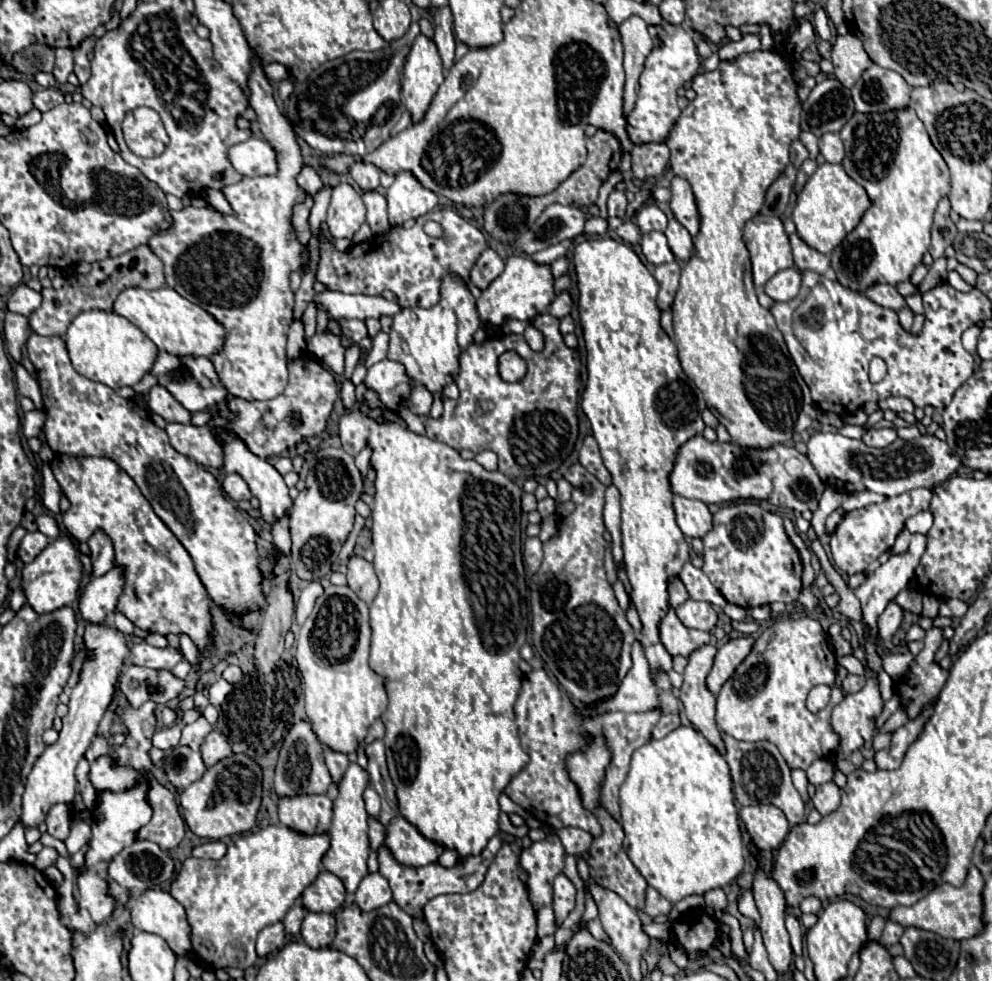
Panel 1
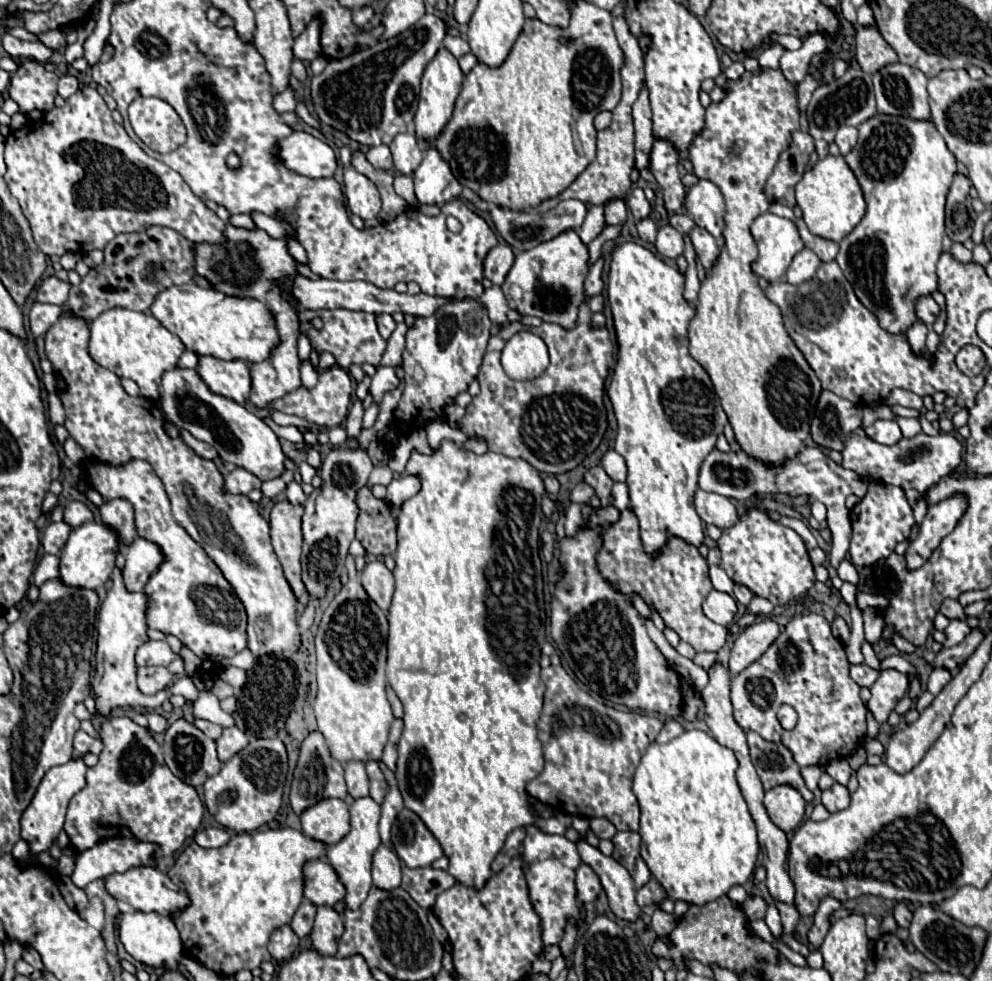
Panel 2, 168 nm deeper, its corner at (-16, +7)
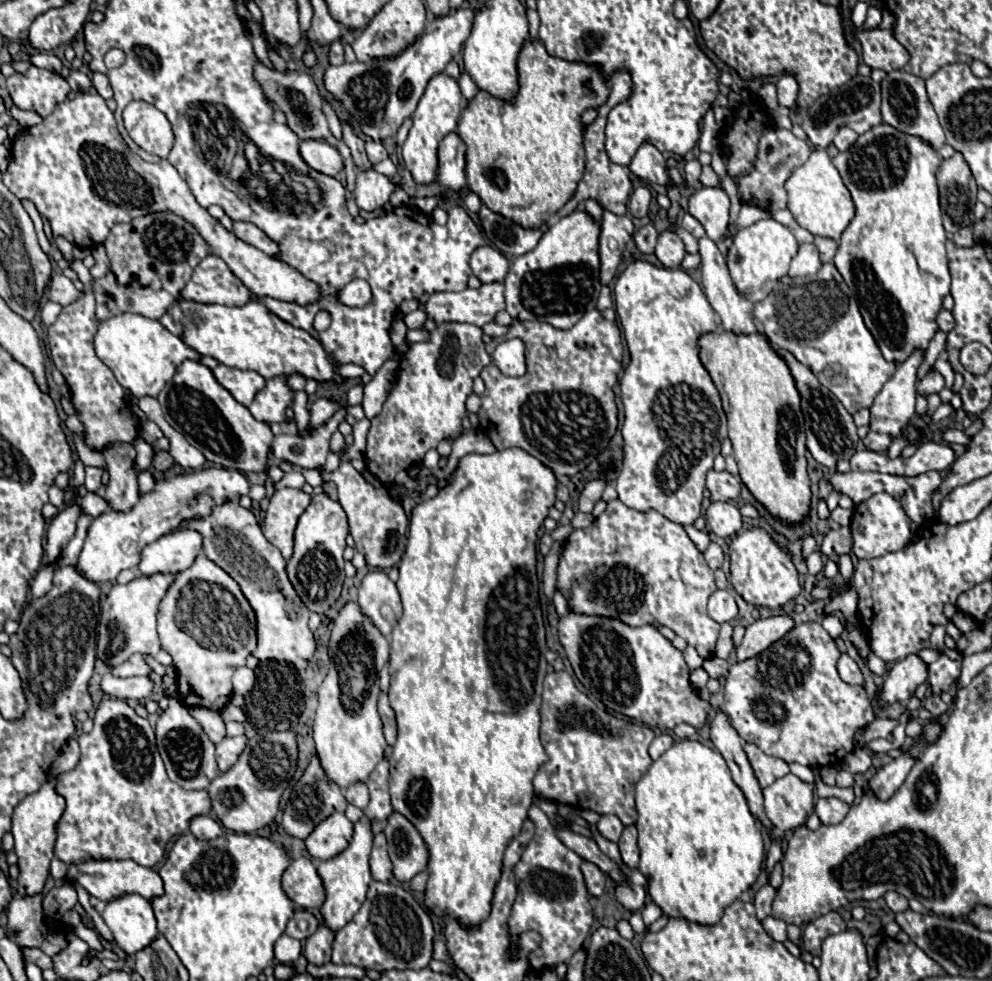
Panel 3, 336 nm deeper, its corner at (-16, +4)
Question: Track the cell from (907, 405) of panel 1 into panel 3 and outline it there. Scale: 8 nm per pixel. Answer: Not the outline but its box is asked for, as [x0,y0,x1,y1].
[870,349,924,437]

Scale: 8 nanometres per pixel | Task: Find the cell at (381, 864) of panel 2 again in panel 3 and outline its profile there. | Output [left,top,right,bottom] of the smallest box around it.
[370,833,392,883]

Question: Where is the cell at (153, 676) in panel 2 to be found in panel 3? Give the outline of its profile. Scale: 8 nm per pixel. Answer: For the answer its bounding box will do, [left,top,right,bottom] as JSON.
[102,673,154,699]

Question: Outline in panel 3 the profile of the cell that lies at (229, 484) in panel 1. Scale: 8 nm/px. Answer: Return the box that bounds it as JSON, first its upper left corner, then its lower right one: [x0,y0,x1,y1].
[76,467,250,583]

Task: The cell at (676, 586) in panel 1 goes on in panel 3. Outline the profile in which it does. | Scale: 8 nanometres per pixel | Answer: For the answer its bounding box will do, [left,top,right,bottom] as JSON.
[558,501,720,659]

